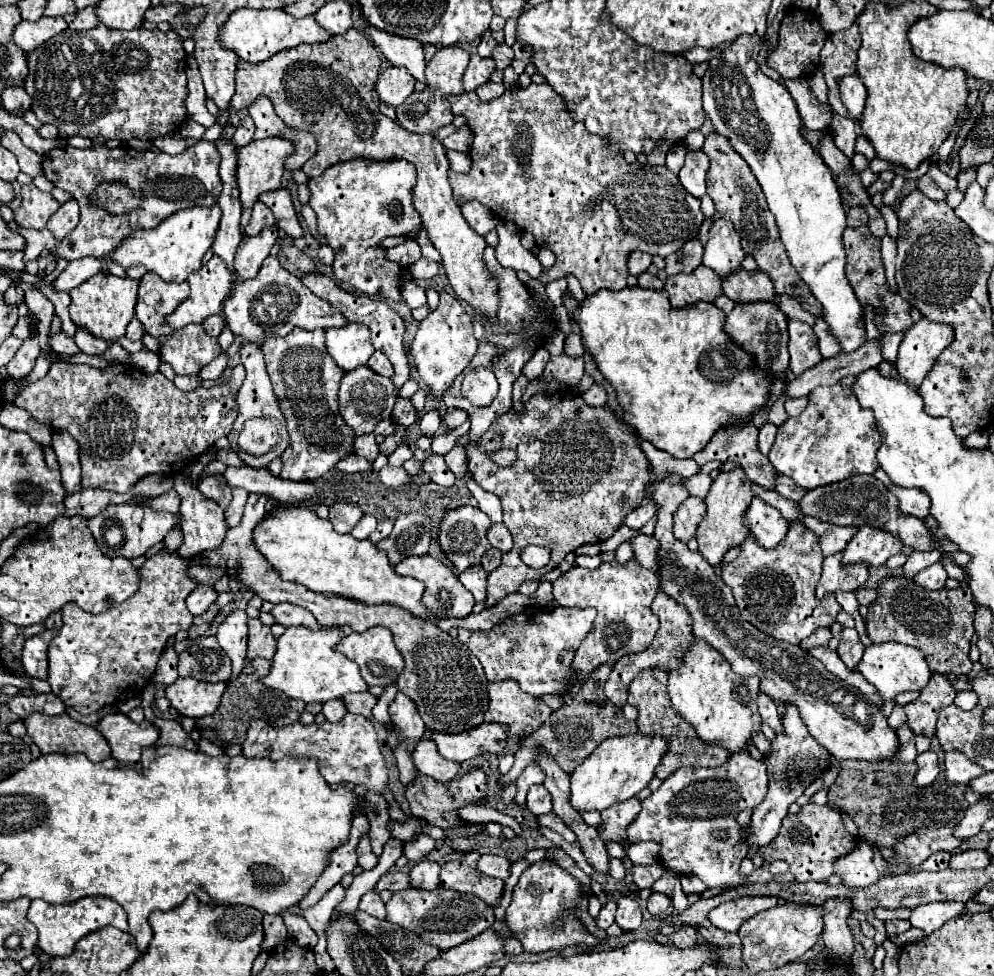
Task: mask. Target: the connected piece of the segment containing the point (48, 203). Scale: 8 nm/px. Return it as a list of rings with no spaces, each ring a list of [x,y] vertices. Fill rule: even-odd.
[[[32,184],[22,186],[20,196],[22,196],[22,204],[14,210],[14,220],[24,228],[44,230],[52,212],[60,208],[60,202],[54,200],[52,194],[44,194]]]

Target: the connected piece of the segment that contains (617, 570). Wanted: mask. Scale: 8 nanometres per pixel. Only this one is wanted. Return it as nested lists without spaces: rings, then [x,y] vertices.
[[[630,560],[626,564],[608,562],[600,564],[596,570],[572,566],[572,570],[562,574],[556,582],[552,582],[552,586],[552,594],[558,604],[578,608],[592,606],[598,612],[592,630],[588,632],[572,660],[572,670],[580,674],[580,682],[576,682],[574,688],[580,688],[582,682],[586,682],[588,674],[592,674],[598,666],[612,664],[612,656],[616,656],[618,660],[628,654],[644,652],[660,626],[658,618],[650,610],[650,604],[658,592],[658,576],[656,572],[640,566],[636,560]]]

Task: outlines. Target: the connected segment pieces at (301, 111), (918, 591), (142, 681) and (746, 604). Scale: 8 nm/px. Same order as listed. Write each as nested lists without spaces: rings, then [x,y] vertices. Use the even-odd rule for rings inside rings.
[[[350,28],[346,34],[334,36],[328,42],[320,42],[316,46],[304,44],[296,46],[296,50],[282,50],[280,54],[274,54],[258,64],[239,60],[230,108],[248,110],[258,96],[268,96],[284,124],[296,130],[312,132],[318,142],[318,152],[302,166],[302,172],[308,178],[322,174],[332,164],[356,158],[404,158],[412,162],[418,170],[418,186],[412,188],[414,206],[424,228],[428,230],[432,244],[442,254],[442,266],[450,286],[458,298],[466,300],[474,308],[474,312],[496,324],[496,306],[500,300],[496,294],[496,278],[484,270],[482,252],[486,248],[486,240],[468,226],[466,218],[460,214],[460,206],[452,200],[446,150],[436,136],[412,134],[378,110],[380,102],[374,92],[378,70],[378,50],[360,30]]]
[[[902,576],[884,578],[878,584],[878,600],[870,606],[866,630],[874,644],[900,642],[914,646],[924,652],[932,672],[960,676],[972,670],[972,660],[968,656],[970,638],[974,634],[972,614],[972,592],[964,586],[930,592],[918,586],[914,580],[906,580]]]
[[[158,552],[144,562],[138,574],[138,592],[132,594],[132,598],[124,600],[120,606],[114,606],[102,614],[88,614],[74,602],[68,602],[62,608],[64,626],[48,648],[48,682],[52,686],[52,692],[62,698],[66,706],[72,706],[84,716],[100,710],[102,706],[138,698],[152,678],[168,638],[174,636],[178,630],[188,630],[192,624],[192,614],[188,612],[184,600],[196,588],[196,582],[192,582],[186,574],[186,560],[178,558],[176,554]]]
[[[794,522],[786,538],[776,548],[762,548],[748,536],[740,544],[740,550],[742,552],[736,560],[720,568],[720,576],[732,588],[744,620],[752,622],[752,626],[764,634],[790,644],[800,644],[802,638],[810,636],[818,628],[830,628],[836,622],[836,616],[842,610],[836,598],[826,596],[818,600],[814,594],[822,574],[824,556],[818,546],[818,538],[810,530]]]

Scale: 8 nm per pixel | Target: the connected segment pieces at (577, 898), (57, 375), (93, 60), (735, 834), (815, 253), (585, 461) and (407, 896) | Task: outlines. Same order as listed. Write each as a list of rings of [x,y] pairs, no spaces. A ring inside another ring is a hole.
[[[540,860],[526,868],[518,884],[514,886],[512,902],[506,910],[506,924],[514,938],[520,940],[524,952],[528,954],[562,950],[566,946],[596,948],[604,944],[604,940],[598,940],[594,934],[590,934],[582,920],[576,916],[580,902],[582,902],[580,882],[552,860]]]
[[[62,362],[50,366],[48,374],[34,384],[28,384],[14,400],[14,406],[24,408],[32,418],[50,430],[68,430],[80,446],[80,464],[82,464],[82,486],[84,488],[102,488],[110,492],[124,494],[140,478],[150,474],[174,476],[184,466],[194,462],[204,454],[218,438],[228,436],[236,420],[236,390],[244,382],[244,366],[238,364],[232,368],[230,380],[216,384],[212,388],[196,388],[190,392],[178,390],[172,380],[166,380],[160,372],[148,376],[132,364],[116,364],[104,370]]]
[[[98,24],[92,30],[64,30],[42,46],[28,52],[28,78],[24,90],[32,98],[32,112],[44,124],[54,124],[60,136],[84,138],[114,138],[128,142],[130,138],[152,142],[158,136],[176,132],[188,118],[184,100],[186,88],[186,52],[174,30],[110,30]]]
[[[748,752],[732,754],[730,760],[718,768],[680,768],[670,778],[662,782],[662,786],[652,792],[646,800],[642,800],[642,810],[638,818],[632,820],[628,826],[628,842],[642,842],[654,840],[662,846],[660,860],[666,868],[676,872],[678,876],[694,874],[698,876],[708,888],[722,888],[722,886],[742,886],[746,876],[738,874],[740,862],[746,858],[748,846],[740,842],[740,826],[736,822],[736,814],[744,808],[758,806],[768,792],[768,772],[766,764],[754,760]],[[712,832],[728,832],[728,838],[714,838]]]
[[[742,34],[728,46],[724,46],[722,56],[712,58],[708,64],[708,72],[702,78],[704,84],[704,110],[712,120],[714,132],[728,138],[732,148],[748,162],[754,172],[758,184],[764,190],[764,198],[768,202],[770,212],[776,218],[776,226],[780,232],[780,240],[788,252],[788,258],[800,278],[808,284],[812,296],[822,304],[822,316],[830,326],[830,334],[838,340],[842,352],[850,352],[850,348],[858,348],[860,340],[866,340],[866,326],[862,320],[862,304],[856,298],[848,278],[846,278],[846,254],[842,244],[842,232],[846,228],[846,214],[842,208],[842,200],[834,182],[832,170],[826,166],[822,156],[812,148],[808,140],[802,136],[802,120],[798,108],[790,96],[790,92],[762,74],[756,58],[762,50],[764,40],[760,36]]]
[[[564,390],[538,392],[534,398],[540,398],[540,402],[552,402],[550,410],[542,412],[538,408],[528,406],[522,416],[516,416],[510,410],[488,428],[488,434],[484,434],[484,438],[480,440],[480,446],[482,446],[480,450],[470,446],[466,450],[468,470],[472,472],[474,482],[502,500],[504,524],[508,526],[514,538],[514,548],[506,552],[502,556],[502,564],[488,574],[486,608],[492,608],[506,594],[516,592],[522,582],[540,580],[542,574],[554,570],[564,560],[564,556],[568,552],[574,552],[578,546],[608,540],[624,522],[624,518],[632,510],[636,510],[636,506],[642,504],[646,496],[646,484],[650,482],[650,462],[638,446],[636,432],[628,424],[620,422],[608,406],[592,408],[584,404],[580,396],[566,394]],[[502,448],[510,448],[516,452],[518,458],[512,466],[502,468],[488,456],[488,452],[496,452]],[[530,544],[544,546],[552,552],[548,566],[534,570],[522,564],[520,552]]]
[[[408,888],[402,892],[394,892],[392,898],[386,902],[386,920],[416,932],[420,938],[424,938],[424,942],[440,950],[448,950],[490,928],[494,924],[494,914],[492,908],[474,894],[454,892],[446,888],[436,888],[432,892]]]

